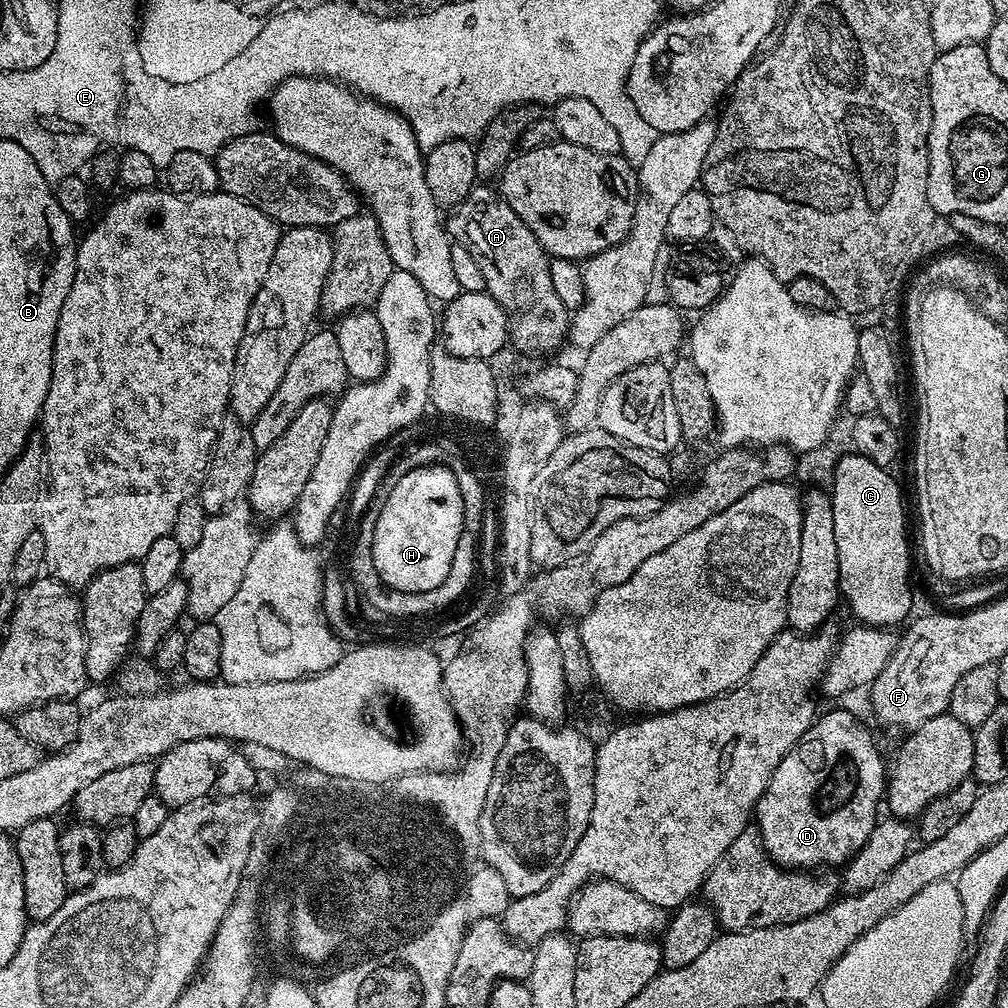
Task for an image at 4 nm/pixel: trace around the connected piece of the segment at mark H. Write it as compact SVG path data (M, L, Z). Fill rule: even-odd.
M430 464L410 468L396 483L394 490L390 490L390 498L386 498L386 502L379 505L376 520L380 523L380 528L374 528L376 564L380 564L384 580L394 585L394 590L426 591L438 582L443 573L450 572L447 564L452 561L452 548L460 533L460 494L461 490L456 488L455 474L449 472L443 464Z

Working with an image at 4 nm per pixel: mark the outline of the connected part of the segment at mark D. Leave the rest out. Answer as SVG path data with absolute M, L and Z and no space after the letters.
M828 712L825 716L823 713L817 715L816 719L812 721L811 726L806 730L806 734L802 734L802 738L797 744L784 755L782 762L778 762L778 766L772 772L770 779L768 779L768 785L762 794L762 798L756 803L754 824L757 824L755 827L758 829L760 843L764 845L765 854L775 864L780 865L781 868L789 870L816 870L821 866L843 866L852 859L852 855L855 852L862 850L866 838L870 838L870 830L874 830L878 819L876 811L882 808L882 801L885 799L885 796L886 760L884 764L879 750L876 749L875 742L872 741L871 734L848 712Z

